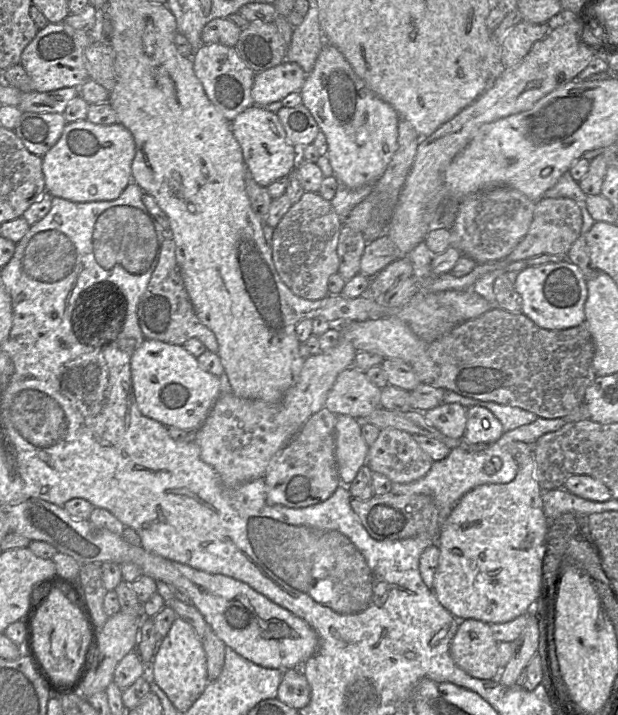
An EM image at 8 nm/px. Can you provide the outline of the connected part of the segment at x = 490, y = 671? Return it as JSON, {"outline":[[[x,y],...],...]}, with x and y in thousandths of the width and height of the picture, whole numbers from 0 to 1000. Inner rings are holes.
{"outline":[[[743,867],[738,887],[728,899],[728,917],[733,926],[757,944],[773,950],[804,948],[811,934],[804,927],[806,898],[799,894],[793,874],[775,867]]]}

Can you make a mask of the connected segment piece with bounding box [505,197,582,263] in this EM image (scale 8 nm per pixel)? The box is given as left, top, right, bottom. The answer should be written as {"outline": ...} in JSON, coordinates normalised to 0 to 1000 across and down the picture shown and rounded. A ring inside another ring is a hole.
{"outline":[[[916,276],[875,277],[864,284],[862,306],[853,327],[817,361],[825,368],[874,357],[917,358],[926,341],[939,329],[942,299],[929,280]]]}

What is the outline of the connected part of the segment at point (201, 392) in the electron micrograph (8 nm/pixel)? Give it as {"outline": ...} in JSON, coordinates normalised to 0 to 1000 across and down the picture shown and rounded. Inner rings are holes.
{"outline":[[[233,474],[212,499],[210,515],[225,575],[267,597],[320,601],[356,554],[354,526],[327,516],[294,483]]]}

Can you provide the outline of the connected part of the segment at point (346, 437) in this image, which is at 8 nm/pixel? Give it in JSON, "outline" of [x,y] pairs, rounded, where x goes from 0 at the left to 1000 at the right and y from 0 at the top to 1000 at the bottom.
{"outline":[[[545,580],[542,634],[550,677],[565,684],[581,656],[592,649],[597,624],[584,608],[584,594],[573,583]]]}

